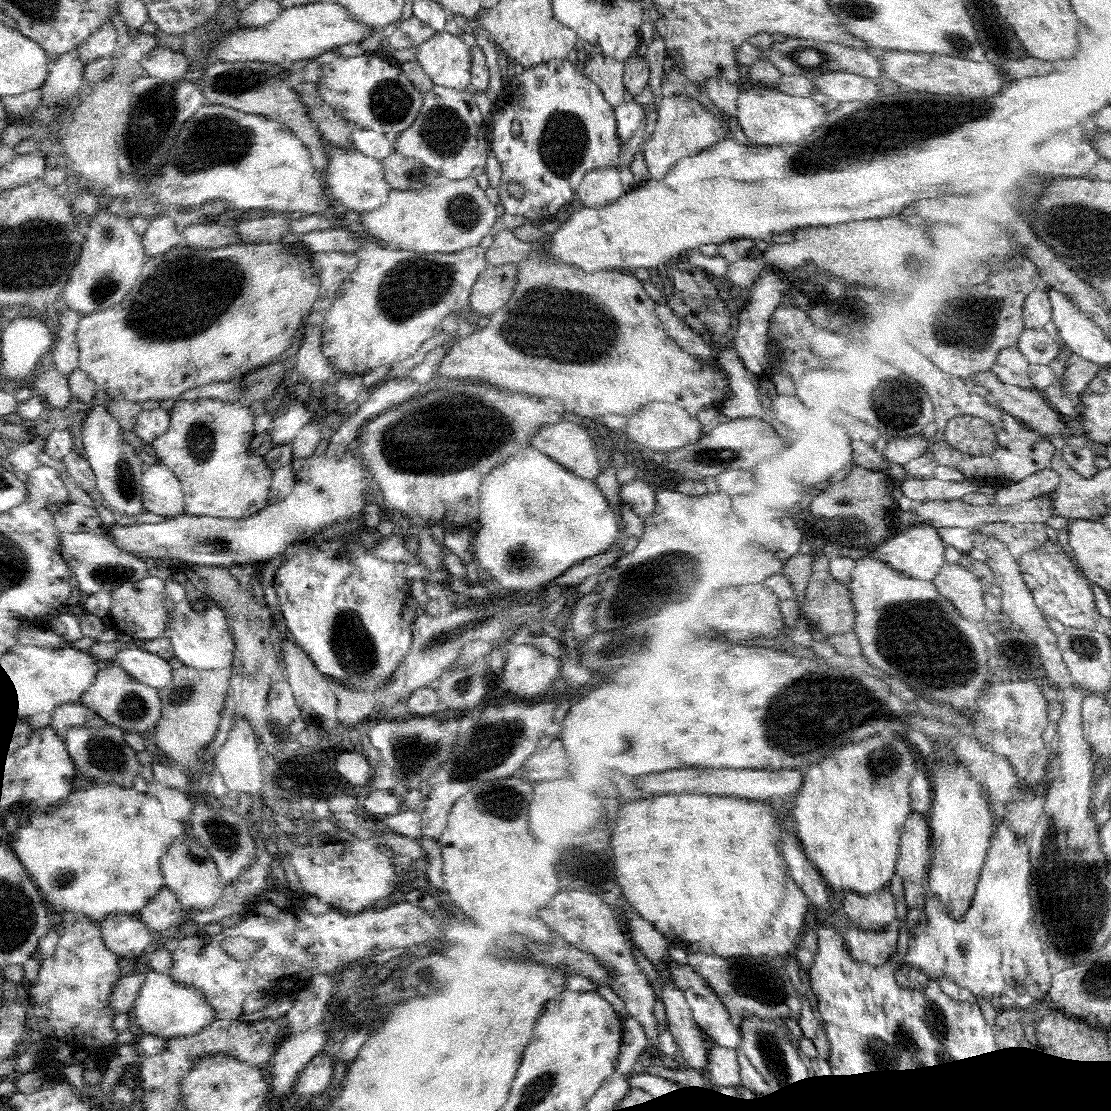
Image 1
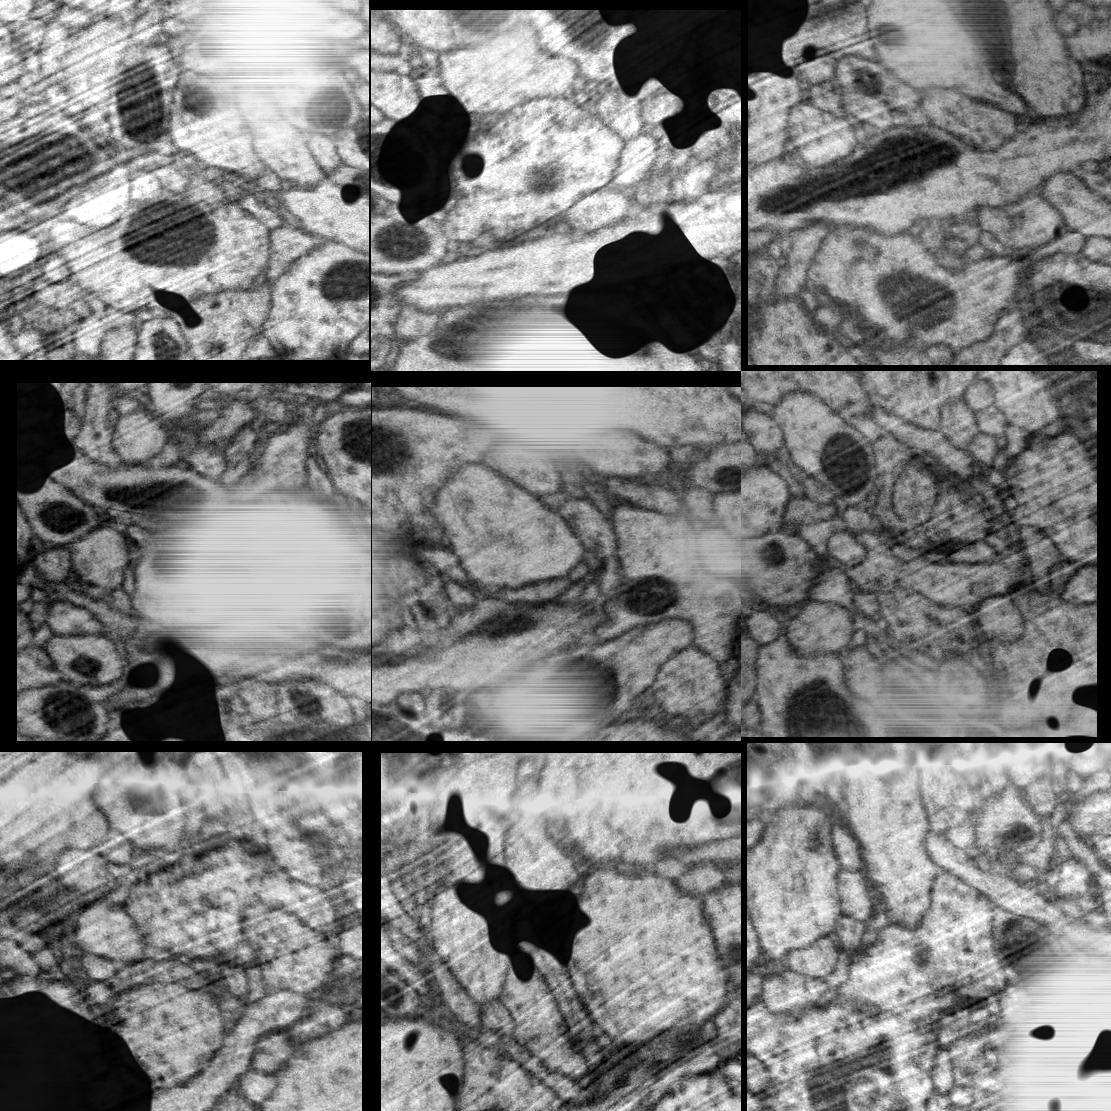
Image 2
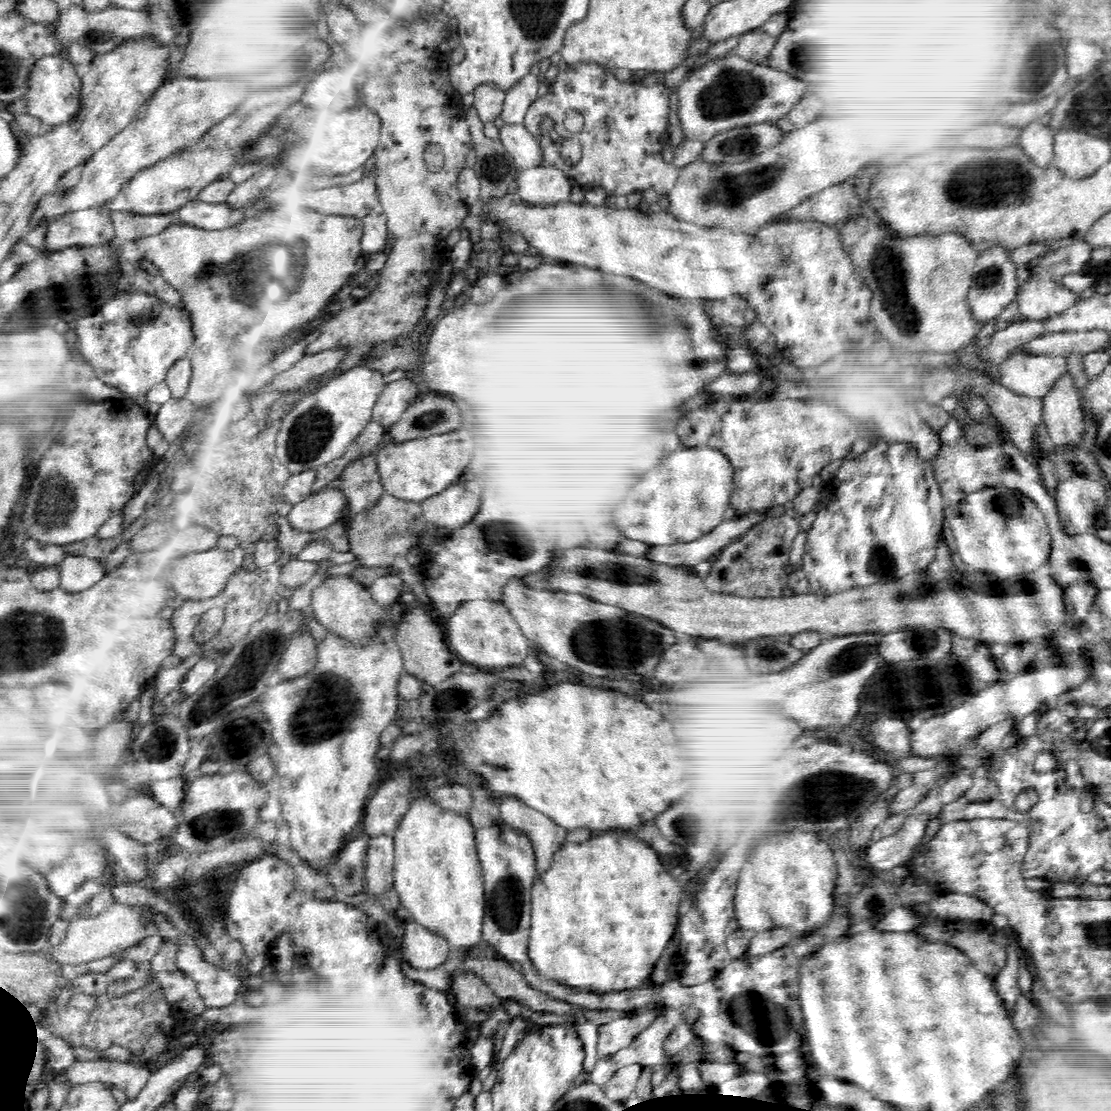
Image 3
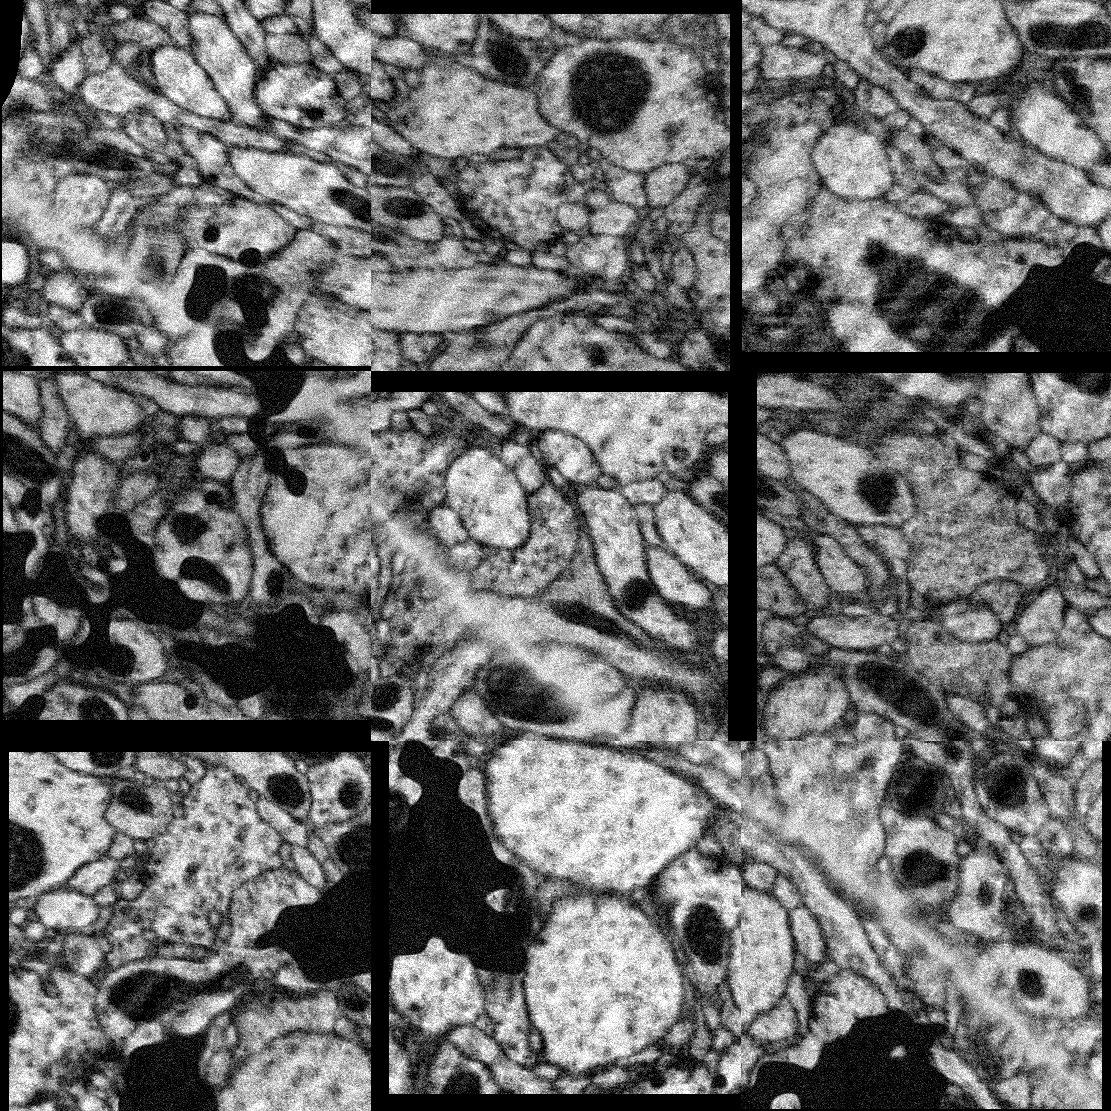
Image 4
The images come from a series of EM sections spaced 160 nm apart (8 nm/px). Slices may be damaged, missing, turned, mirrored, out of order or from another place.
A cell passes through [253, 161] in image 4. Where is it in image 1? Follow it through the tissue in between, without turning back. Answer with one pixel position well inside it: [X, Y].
[445, 217]

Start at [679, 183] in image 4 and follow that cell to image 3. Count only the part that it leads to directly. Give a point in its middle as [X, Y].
[487, 101]

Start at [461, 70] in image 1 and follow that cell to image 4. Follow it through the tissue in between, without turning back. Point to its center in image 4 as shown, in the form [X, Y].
[359, 50]

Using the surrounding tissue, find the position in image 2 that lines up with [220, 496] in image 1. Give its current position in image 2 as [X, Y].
[194, 453]

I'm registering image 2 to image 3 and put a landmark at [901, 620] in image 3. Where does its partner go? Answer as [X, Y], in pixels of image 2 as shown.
[325, 676]

